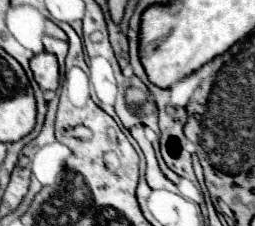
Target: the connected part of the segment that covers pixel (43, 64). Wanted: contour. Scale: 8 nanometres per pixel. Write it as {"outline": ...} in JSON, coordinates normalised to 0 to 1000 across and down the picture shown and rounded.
{"outline":[[[196,230],[141,239],[118,274],[118,301],[133,319],[133,354],[173,389],[173,398],[212,398],[235,381],[235,292],[227,257]]]}

